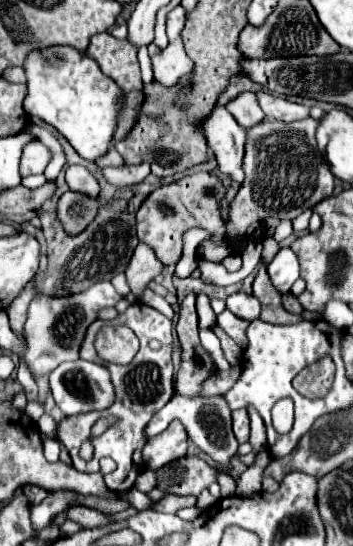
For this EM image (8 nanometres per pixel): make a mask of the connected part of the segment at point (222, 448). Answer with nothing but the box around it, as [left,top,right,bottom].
[146,395,238,463]

